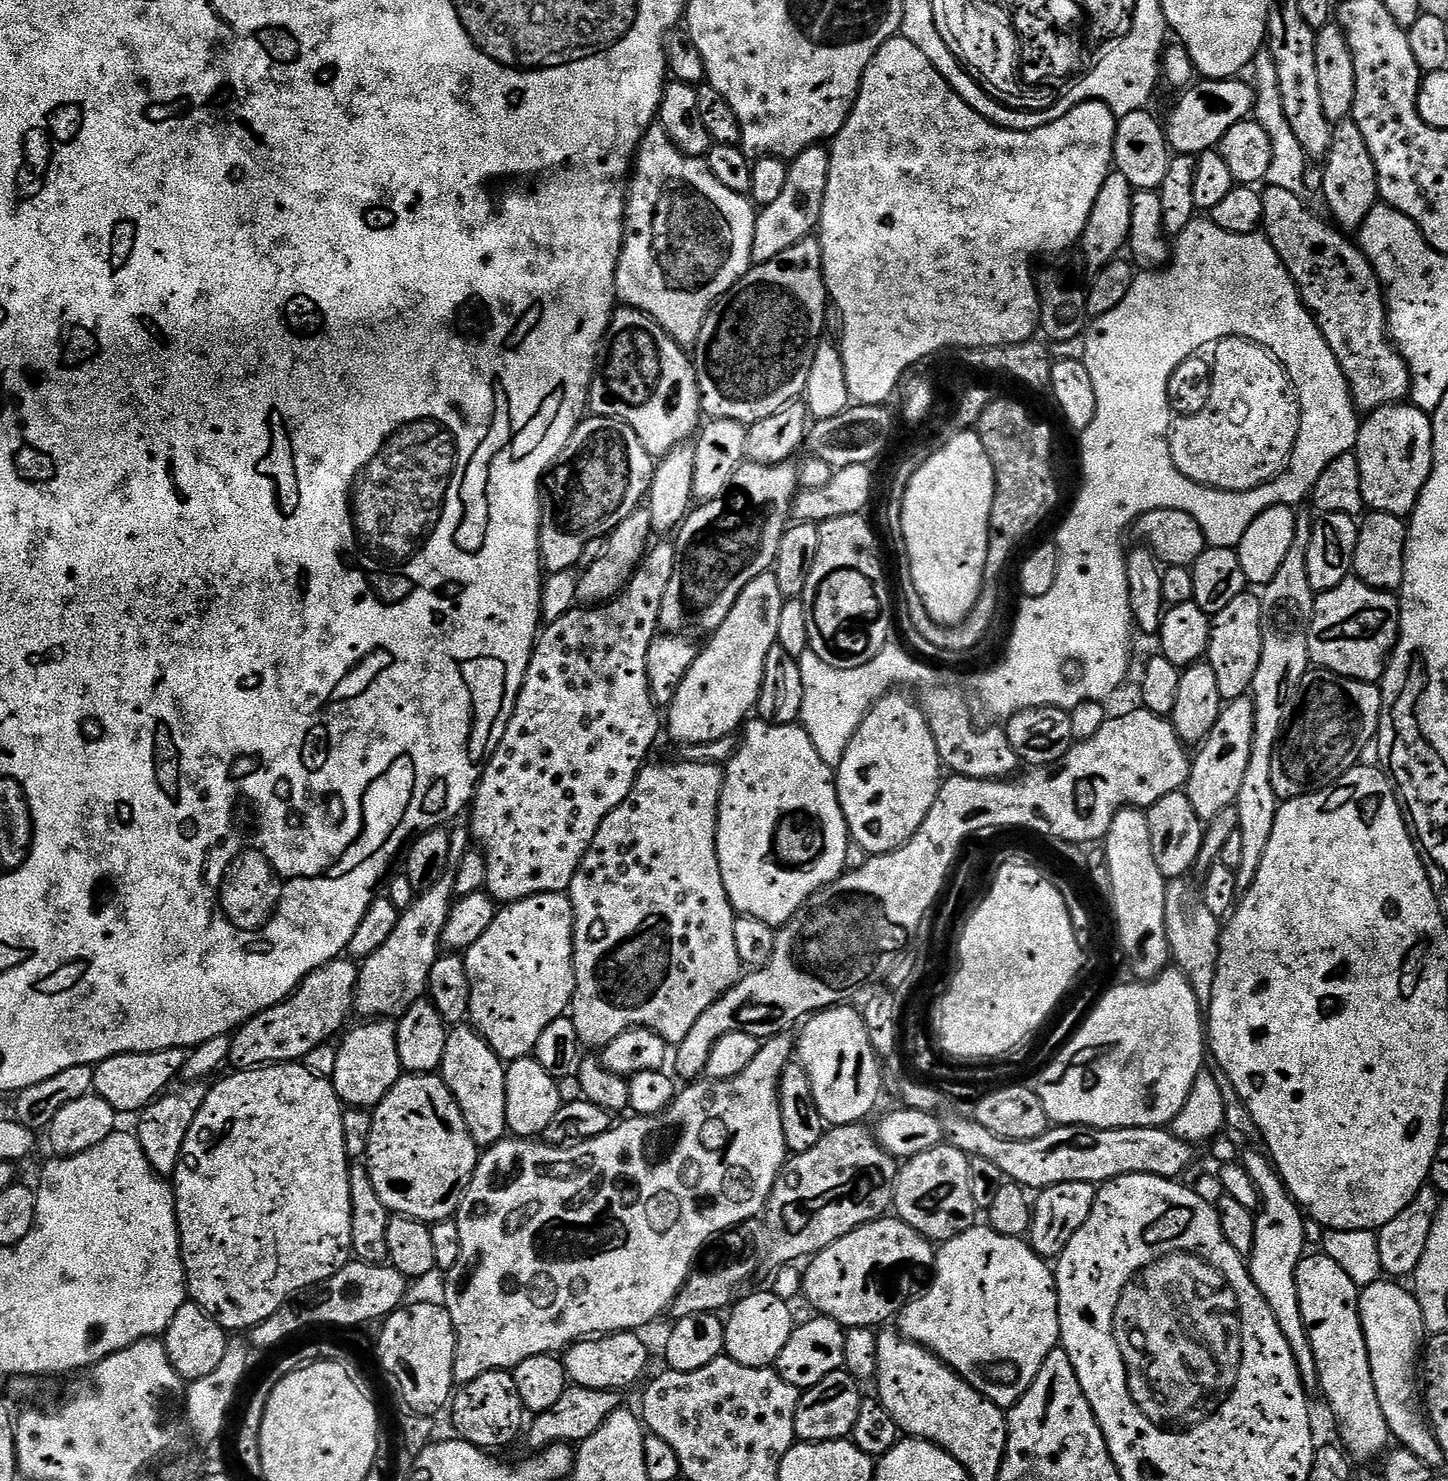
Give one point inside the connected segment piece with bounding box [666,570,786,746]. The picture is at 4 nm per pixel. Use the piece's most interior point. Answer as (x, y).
(724, 682)

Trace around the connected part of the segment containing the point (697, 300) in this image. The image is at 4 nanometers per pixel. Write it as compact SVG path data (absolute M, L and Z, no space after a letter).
M645 138L641 140L639 149L634 157L634 171L631 173L630 179L626 184L626 203L624 205L624 244L620 247L620 261L616 267L616 295L627 307L636 308L639 312L647 312L652 319L657 320L659 324L668 332L668 335L681 346L692 346L695 345L698 334L702 330L704 320L708 316L708 311L712 309L713 304L720 299L724 293L730 289L737 287L742 277L744 277L748 269L752 267L754 261L752 258L752 247L754 246L754 226L756 225L756 217L758 215L757 209L754 207L753 201L749 199L743 192L735 192L730 190L726 186L722 186L722 182L718 182L718 178L711 172L707 166L707 163L703 159L694 156L685 156L684 153L677 150L677 148L671 146L665 146L665 148L655 148L650 142L651 139Z

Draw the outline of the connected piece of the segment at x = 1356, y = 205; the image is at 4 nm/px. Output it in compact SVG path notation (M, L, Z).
M1340 122L1333 127L1332 145L1324 162L1324 200L1332 211L1331 219L1341 229L1359 229L1361 222L1377 207L1378 193L1374 162L1356 124Z

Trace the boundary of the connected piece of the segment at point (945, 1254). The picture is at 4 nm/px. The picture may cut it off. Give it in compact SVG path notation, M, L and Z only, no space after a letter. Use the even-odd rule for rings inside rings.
M974 1226L954 1238L943 1241L936 1248L936 1267L930 1276L930 1283L921 1291L916 1299L909 1302L898 1317L898 1331L907 1340L929 1348L948 1368L953 1368L974 1390L978 1390L990 1402L1005 1410L1011 1409L1024 1396L1024 1391L1034 1382L1038 1370L1042 1370L1042 1362L1060 1344L1060 1315L1058 1314L1058 1294L1056 1293L1056 1274L1045 1257L1039 1256L1028 1243L1019 1236L998 1234L987 1226Z

